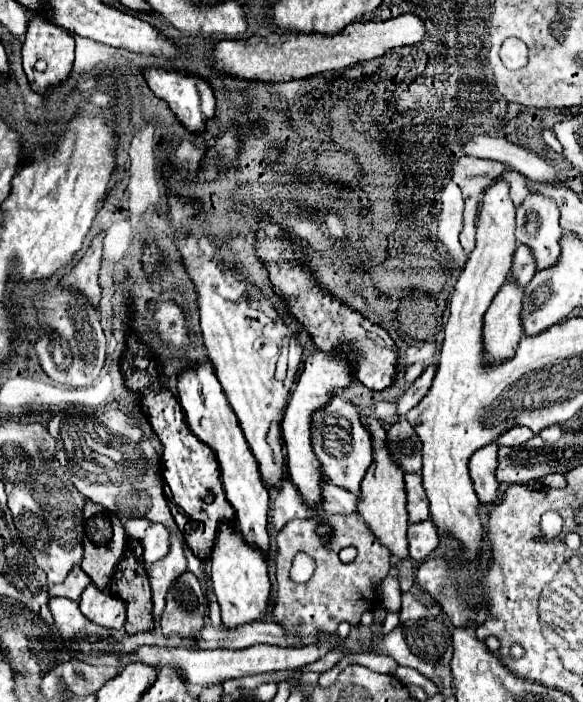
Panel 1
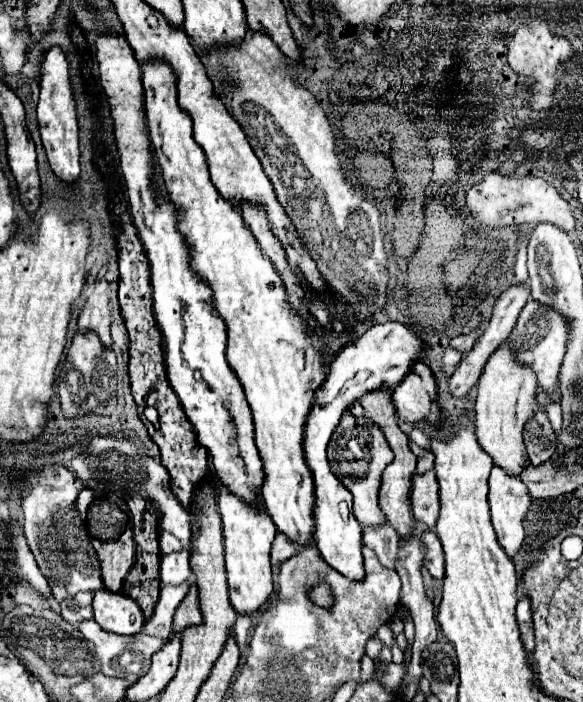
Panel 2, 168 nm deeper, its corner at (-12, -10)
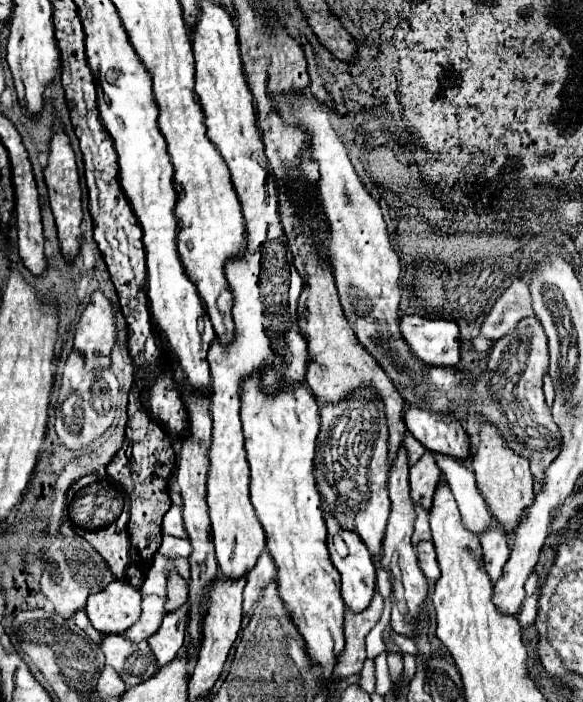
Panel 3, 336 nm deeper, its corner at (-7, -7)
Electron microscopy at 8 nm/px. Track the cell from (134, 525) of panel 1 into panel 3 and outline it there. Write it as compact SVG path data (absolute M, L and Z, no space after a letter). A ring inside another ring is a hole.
M165 535L159 553L167 555L167 557L185 557L187 559L191 555L191 543L187 539L177 539L177 537Z

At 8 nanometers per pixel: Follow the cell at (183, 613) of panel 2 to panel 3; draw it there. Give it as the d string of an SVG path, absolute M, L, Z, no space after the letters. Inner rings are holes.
M171 571L167 575L167 603L165 603L165 609L175 611L185 601L187 601L187 581L179 573Z

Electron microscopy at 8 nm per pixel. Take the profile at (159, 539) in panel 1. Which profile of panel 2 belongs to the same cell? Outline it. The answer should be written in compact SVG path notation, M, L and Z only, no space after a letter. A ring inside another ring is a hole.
M188 550L162 554L160 558L160 580L162 584L182 584L190 578L190 564L188 564Z

